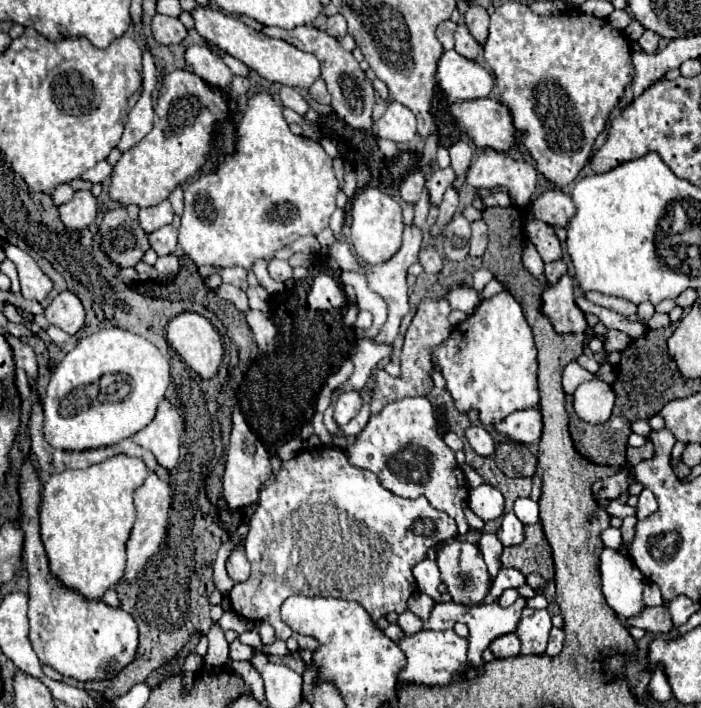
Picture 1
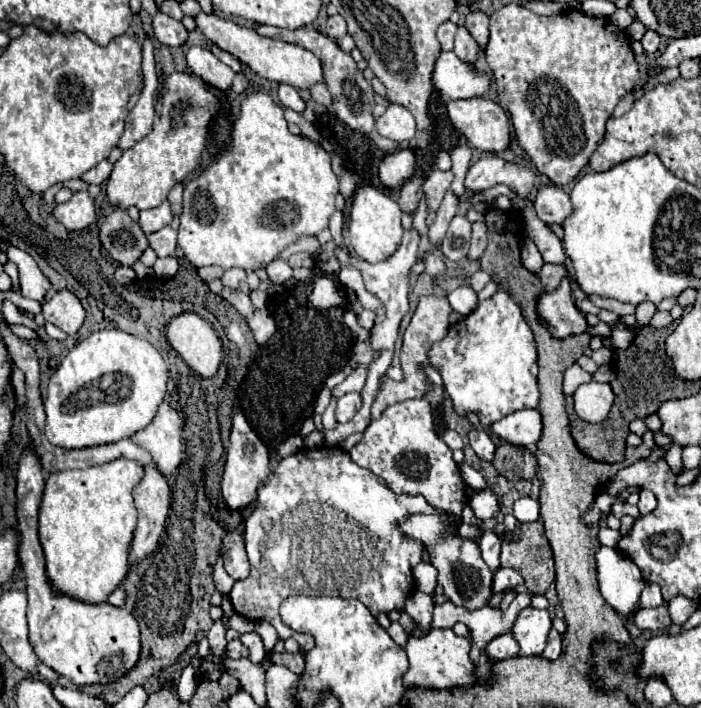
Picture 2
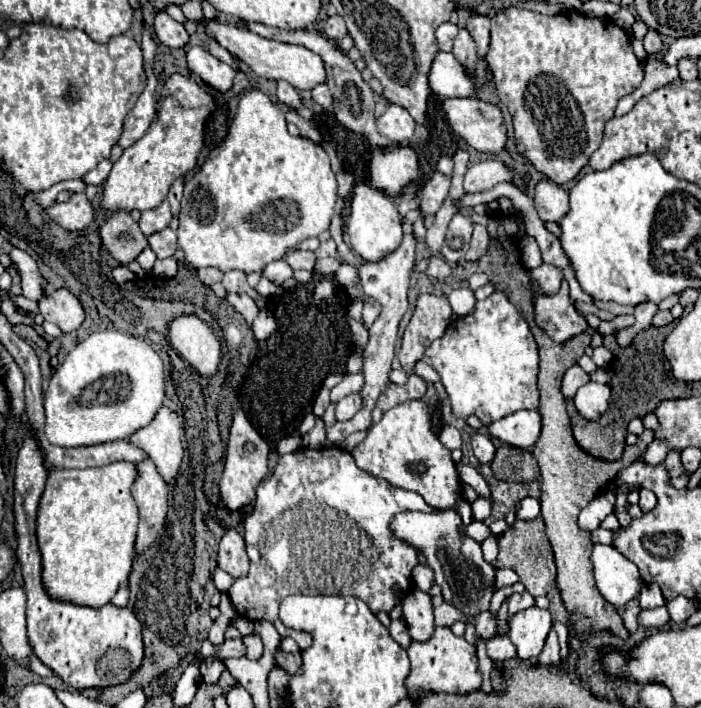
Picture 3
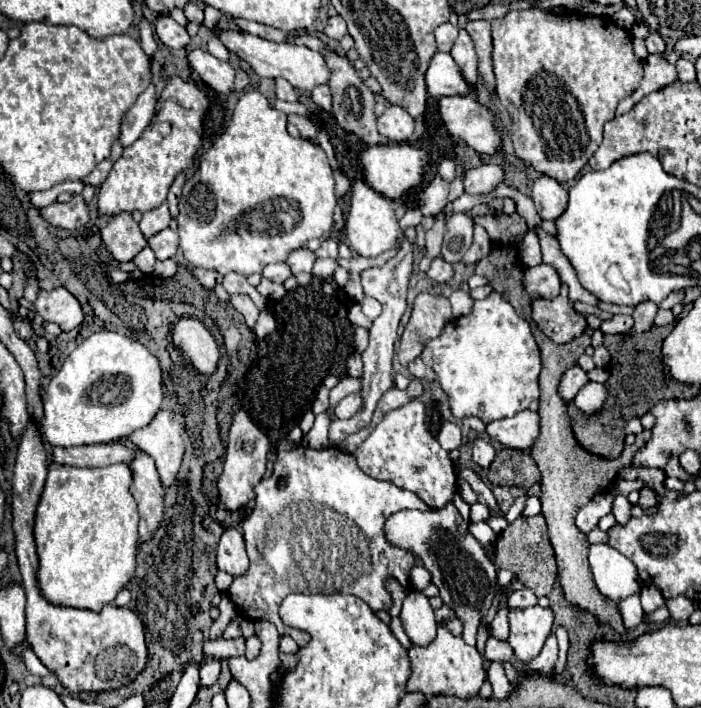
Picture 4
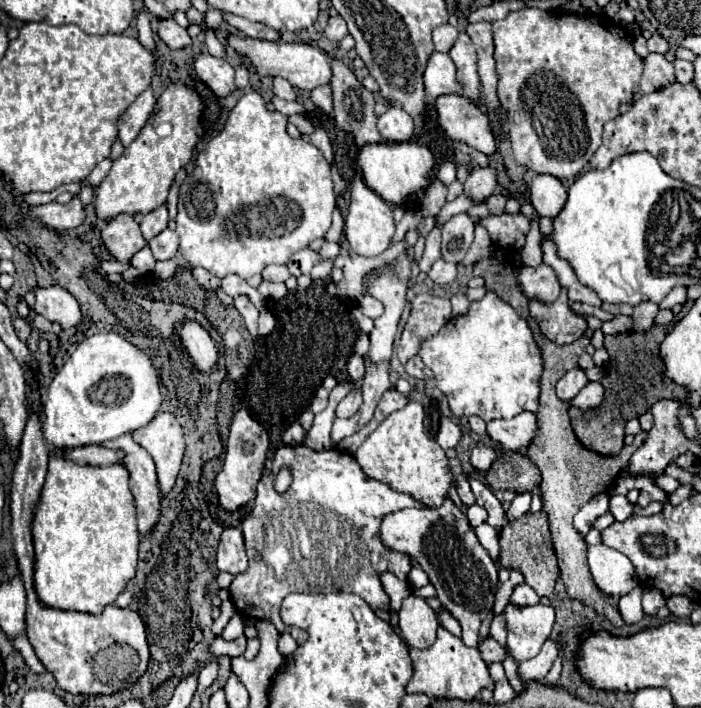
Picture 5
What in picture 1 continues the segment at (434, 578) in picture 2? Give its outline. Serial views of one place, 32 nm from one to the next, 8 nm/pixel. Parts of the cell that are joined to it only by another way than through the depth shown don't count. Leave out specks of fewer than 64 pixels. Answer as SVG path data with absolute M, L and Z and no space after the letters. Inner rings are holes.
M424 558L416 568L414 568L414 576L418 582L418 590L428 594L434 602L440 602L440 592L438 592L438 584L440 584L440 570L434 558Z

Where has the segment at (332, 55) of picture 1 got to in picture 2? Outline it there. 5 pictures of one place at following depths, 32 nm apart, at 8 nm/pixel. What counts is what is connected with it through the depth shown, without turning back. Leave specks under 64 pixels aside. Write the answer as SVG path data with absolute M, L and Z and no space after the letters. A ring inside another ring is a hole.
M258 26L258 32L262 36L268 36L268 38L276 38L276 40L284 40L284 42L290 42L290 44L296 44L300 48L306 48L310 50L312 54L316 54L322 62L322 70L324 70L324 82L332 94L332 100L334 100L334 112L336 116L348 124L352 130L358 130L358 132L364 132L372 138L372 142L380 148L382 154L394 154L398 150L398 144L388 140L388 138L382 138L376 128L374 128L374 118L372 118L372 108L374 108L374 90L370 86L370 82L364 78L362 70L358 68L358 64L354 62L354 58L344 52L334 38L318 32L316 28L296 28L296 30L284 30L284 28L274 28L274 26Z

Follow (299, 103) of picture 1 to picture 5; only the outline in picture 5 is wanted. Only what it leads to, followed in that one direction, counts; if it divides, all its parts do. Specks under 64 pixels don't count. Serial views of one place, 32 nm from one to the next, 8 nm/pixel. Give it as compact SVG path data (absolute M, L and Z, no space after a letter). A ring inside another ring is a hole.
M274 78L274 94L284 100L296 100L296 92L284 78Z

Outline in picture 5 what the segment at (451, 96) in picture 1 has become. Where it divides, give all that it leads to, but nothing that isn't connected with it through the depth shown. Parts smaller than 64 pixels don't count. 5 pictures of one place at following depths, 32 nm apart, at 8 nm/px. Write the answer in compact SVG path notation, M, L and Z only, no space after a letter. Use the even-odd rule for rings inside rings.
M434 52L424 70L424 86L428 98L438 98L442 94L460 94L462 82L456 76L454 60L448 54Z

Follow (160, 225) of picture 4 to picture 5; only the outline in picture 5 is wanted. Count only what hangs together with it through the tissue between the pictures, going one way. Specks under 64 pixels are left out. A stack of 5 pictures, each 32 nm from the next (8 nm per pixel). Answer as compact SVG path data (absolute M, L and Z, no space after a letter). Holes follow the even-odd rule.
M162 204L160 208L144 214L144 220L140 222L140 228L142 228L144 238L150 240L150 238L154 238L156 234L160 234L160 232L168 226L168 220L170 220L170 218L168 218L168 208L166 208L166 204Z

